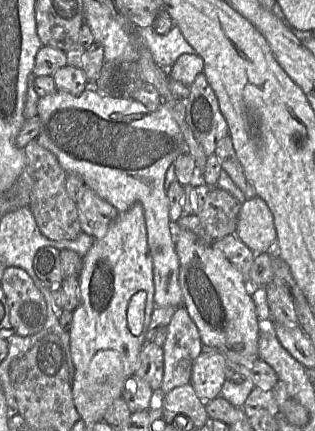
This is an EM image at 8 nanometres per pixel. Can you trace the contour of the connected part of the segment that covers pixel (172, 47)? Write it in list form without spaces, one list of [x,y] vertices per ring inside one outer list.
[[[176,24],[163,35],[158,34],[153,26],[138,28],[138,33],[150,50],[154,61],[162,68],[169,69],[182,54],[196,53]]]

